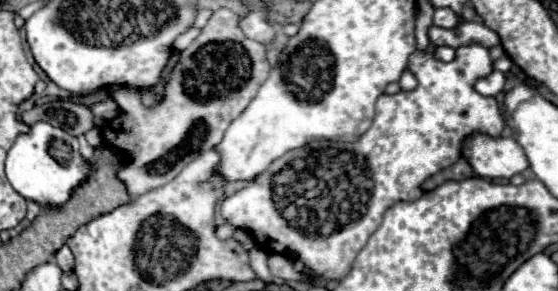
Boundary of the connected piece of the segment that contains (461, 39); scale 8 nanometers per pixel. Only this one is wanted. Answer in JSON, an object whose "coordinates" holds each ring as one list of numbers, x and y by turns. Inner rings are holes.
{"coordinates":[[462,22,456,28,438,28,432,26,428,30,430,42,436,46,450,46,450,48,460,48,466,44,482,44,484,48,500,46,500,38,494,30,486,28,484,24,478,22]]}

